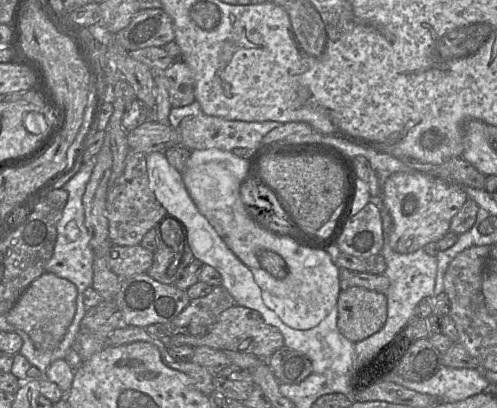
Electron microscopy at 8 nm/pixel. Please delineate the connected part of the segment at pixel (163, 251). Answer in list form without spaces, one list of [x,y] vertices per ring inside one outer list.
[[[165,216],[155,227],[157,248],[147,274],[163,284],[174,284],[194,259],[186,227],[172,216]]]

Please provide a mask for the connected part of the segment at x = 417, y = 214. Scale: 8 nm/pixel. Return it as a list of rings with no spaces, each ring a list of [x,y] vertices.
[[[417,171],[389,176],[383,185],[382,201],[393,220],[392,231],[388,236],[391,248],[400,254],[409,254],[442,239],[449,232],[453,217],[468,199],[466,187]]]

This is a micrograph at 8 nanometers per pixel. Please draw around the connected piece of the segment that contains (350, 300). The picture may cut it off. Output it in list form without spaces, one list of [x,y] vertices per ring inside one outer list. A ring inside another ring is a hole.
[[[362,287],[342,289],[337,308],[338,329],[353,343],[379,332],[387,320],[386,295]]]

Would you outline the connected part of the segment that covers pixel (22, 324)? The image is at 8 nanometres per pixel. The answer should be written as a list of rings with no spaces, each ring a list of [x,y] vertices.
[[[45,272],[35,279],[6,314],[7,321],[23,330],[40,351],[53,351],[61,343],[75,312],[78,289],[69,280]]]

